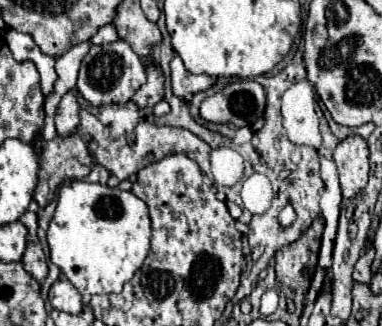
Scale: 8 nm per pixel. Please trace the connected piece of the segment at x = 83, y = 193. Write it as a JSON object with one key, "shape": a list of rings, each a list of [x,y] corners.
{"shape":[[[68,181],[60,187],[56,213],[48,227],[50,261],[62,269],[66,279],[82,295],[120,293],[124,283],[130,281],[134,273],[142,267],[150,249],[150,237],[152,237],[152,227],[150,227],[148,207],[132,191],[112,189],[108,185],[98,185],[88,181]]]}

